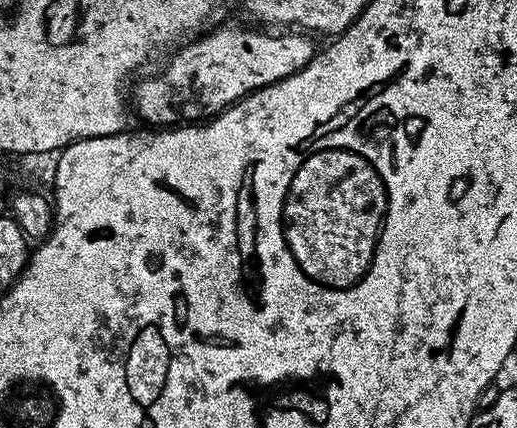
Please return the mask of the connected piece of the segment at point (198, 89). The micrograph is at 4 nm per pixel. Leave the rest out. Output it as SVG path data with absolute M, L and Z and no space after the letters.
M221 24L181 45L167 59L161 74L137 84L130 102L136 105L136 114L144 121L141 123L152 128L175 128L183 122L199 124L206 116L219 114L252 91L294 76L318 52L318 46L304 32L272 33L228 25Z

